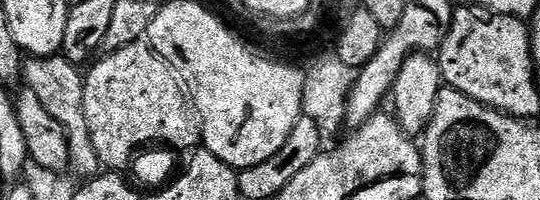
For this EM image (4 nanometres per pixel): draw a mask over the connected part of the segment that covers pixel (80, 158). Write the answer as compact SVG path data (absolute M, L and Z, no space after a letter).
M35 56L26 59L23 64L24 87L35 90L35 98L43 102L47 114L58 120L65 128L69 139L69 163L72 171L78 172L81 178L93 178L98 175L99 161L93 140L87 130L87 118L83 110L83 94L85 93L85 78L82 69L72 64L65 56Z

